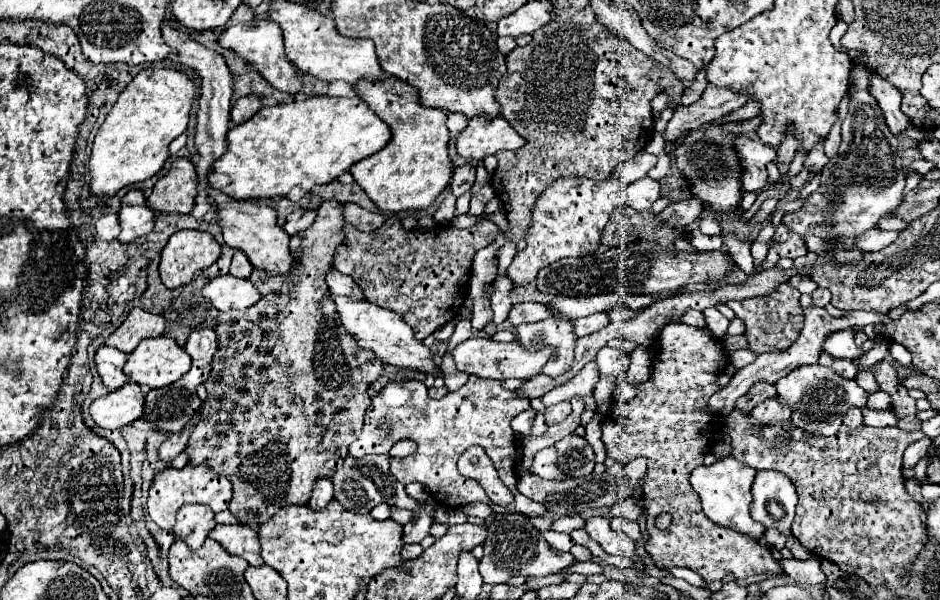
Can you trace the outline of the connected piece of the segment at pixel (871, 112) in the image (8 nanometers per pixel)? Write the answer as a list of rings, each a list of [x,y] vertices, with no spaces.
[[[868,90],[852,92],[848,102],[848,114],[842,122],[842,144],[840,150],[822,170],[822,184],[816,192],[812,192],[808,198],[804,198],[804,206],[798,212],[788,212],[782,218],[782,224],[786,224],[792,232],[796,232],[804,242],[806,248],[822,258],[834,258],[836,264],[852,264],[864,258],[864,252],[856,246],[856,238],[864,234],[866,230],[878,228],[878,222],[884,216],[894,216],[896,208],[904,200],[904,168],[902,160],[898,156],[898,138],[890,132],[886,126],[886,120],[882,116],[882,110],[878,108],[876,100],[868,94]]]

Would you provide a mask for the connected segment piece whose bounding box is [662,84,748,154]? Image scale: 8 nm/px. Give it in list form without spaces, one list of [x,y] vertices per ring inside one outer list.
[[[708,84],[698,102],[694,102],[690,106],[678,104],[672,120],[668,122],[668,126],[666,126],[664,134],[662,134],[664,140],[666,140],[664,152],[670,154],[672,146],[676,144],[676,140],[686,130],[700,128],[706,122],[718,120],[724,114],[730,114],[730,112],[738,110],[746,102],[748,102],[748,96],[744,96],[744,92],[736,92],[736,90],[728,92],[728,88],[718,88],[714,84]]]

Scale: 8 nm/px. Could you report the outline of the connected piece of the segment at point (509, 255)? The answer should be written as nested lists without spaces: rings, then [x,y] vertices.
[[[506,238],[506,244],[498,250],[498,270],[506,272],[506,268],[510,266],[510,262],[512,262],[512,258],[514,258],[514,254],[516,254],[514,244]]]

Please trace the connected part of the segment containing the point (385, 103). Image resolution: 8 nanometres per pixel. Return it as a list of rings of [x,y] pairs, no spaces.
[[[394,76],[380,82],[360,80],[358,96],[392,128],[392,140],[380,152],[360,160],[350,168],[350,174],[368,198],[384,212],[426,210],[450,184],[454,166],[448,156],[446,114],[438,108],[420,104],[418,90]]]

